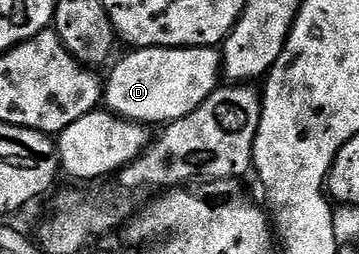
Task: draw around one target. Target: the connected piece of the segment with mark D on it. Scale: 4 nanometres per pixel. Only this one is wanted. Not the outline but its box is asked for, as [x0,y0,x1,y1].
[103,46,223,124]

